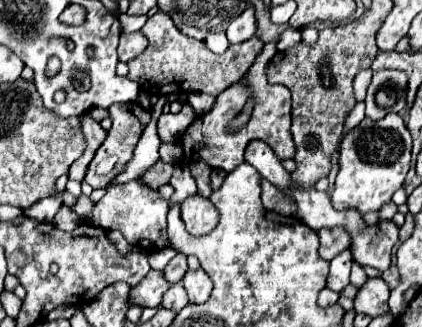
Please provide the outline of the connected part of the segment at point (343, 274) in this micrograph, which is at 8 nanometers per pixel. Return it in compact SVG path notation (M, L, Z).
M344 250L330 262L330 276L328 276L328 288L334 292L342 292L350 284L350 266L352 266L352 254Z

